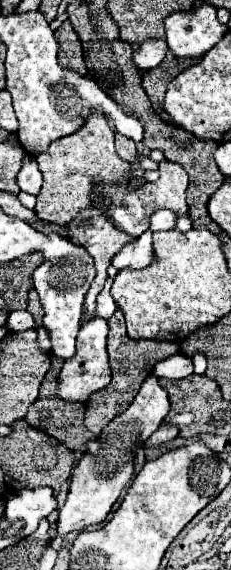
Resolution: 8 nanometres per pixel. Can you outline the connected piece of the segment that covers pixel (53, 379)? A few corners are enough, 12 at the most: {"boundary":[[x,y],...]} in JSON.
{"boundary":[[60,358],[50,370],[26,422],[72,452],[88,450],[84,404],[58,396]]}

